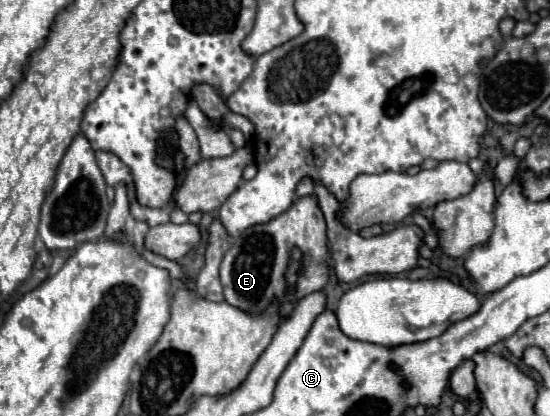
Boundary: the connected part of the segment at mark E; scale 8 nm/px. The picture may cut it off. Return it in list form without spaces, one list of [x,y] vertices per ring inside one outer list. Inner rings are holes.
[[[316,196],[298,198],[286,214],[278,218],[252,226],[240,238],[234,240],[232,248],[226,252],[222,260],[222,286],[224,300],[250,316],[264,314],[272,304],[278,304],[280,320],[286,320],[300,298],[320,292],[328,284],[328,240],[326,240],[326,222],[316,204]],[[298,248],[302,252],[302,262],[298,270],[298,278],[288,286],[286,272],[292,260],[292,250]]]

